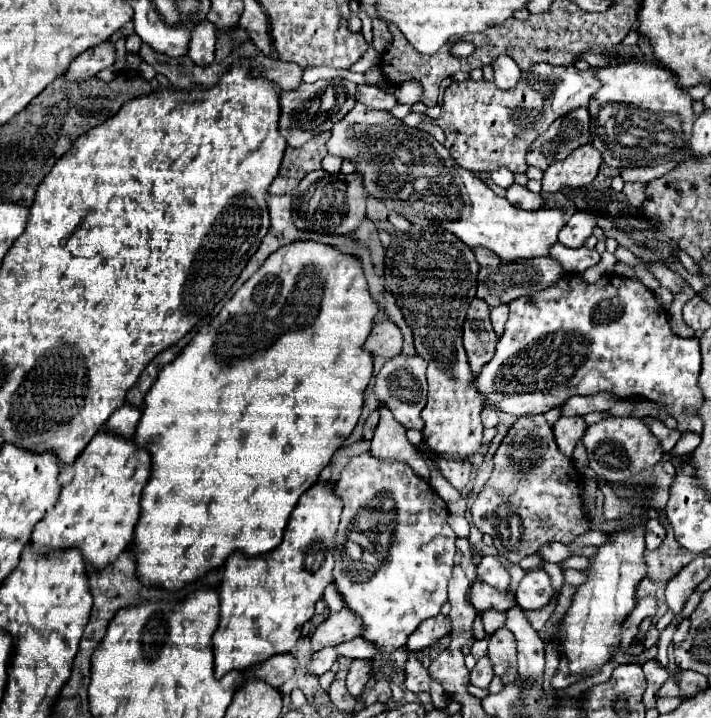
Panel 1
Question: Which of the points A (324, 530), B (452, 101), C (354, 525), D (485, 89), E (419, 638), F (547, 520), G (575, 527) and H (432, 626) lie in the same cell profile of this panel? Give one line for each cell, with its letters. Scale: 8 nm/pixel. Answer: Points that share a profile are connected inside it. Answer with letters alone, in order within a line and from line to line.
A
B D
C
E H
F G

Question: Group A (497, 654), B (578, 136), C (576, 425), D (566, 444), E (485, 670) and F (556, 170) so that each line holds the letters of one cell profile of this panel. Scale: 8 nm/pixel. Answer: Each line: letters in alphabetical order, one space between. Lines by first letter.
A
B
C D
E
F

